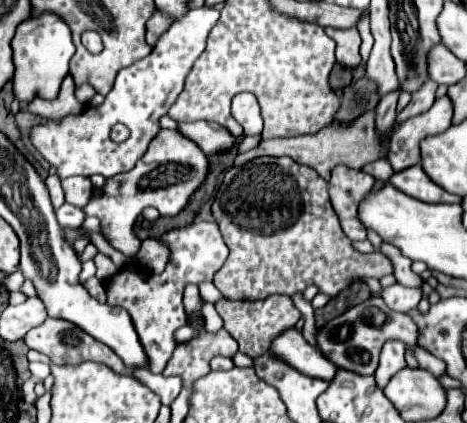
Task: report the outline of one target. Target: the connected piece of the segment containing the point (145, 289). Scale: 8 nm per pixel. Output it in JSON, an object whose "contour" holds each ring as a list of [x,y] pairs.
{"contour":[[[193,222],[183,228],[175,228],[165,232],[159,238],[171,252],[169,262],[161,274],[151,274],[145,268],[139,268],[137,264],[131,264],[127,268],[121,268],[105,282],[107,292],[107,304],[111,306],[123,306],[141,338],[141,344],[145,346],[145,352],[149,356],[149,370],[155,374],[161,374],[167,366],[169,358],[173,356],[177,348],[175,332],[181,326],[189,324],[189,316],[183,308],[183,290],[187,284],[201,284],[201,282],[213,282],[213,276],[221,270],[221,266],[227,260],[227,246],[221,238],[221,232],[215,222]]]}

